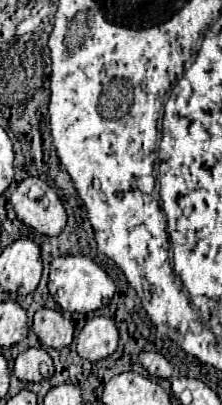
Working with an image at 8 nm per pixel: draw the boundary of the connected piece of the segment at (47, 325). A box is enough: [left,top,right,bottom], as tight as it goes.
[33,309,73,349]

